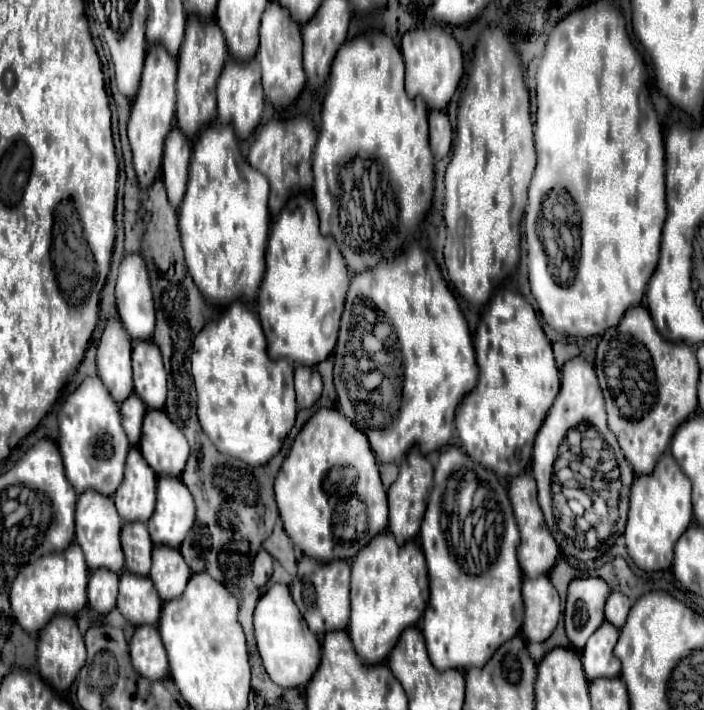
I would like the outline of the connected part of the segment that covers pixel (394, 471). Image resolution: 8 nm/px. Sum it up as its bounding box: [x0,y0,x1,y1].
[380,463,398,489]

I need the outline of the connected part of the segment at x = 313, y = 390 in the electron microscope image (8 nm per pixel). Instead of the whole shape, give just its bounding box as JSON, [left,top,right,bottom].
[294,365,322,409]

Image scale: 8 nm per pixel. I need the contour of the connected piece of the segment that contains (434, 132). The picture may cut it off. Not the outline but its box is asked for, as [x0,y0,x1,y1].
[430,111,452,159]

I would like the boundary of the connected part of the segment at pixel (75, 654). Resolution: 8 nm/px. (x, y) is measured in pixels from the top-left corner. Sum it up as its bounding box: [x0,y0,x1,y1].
[36,615,86,691]

